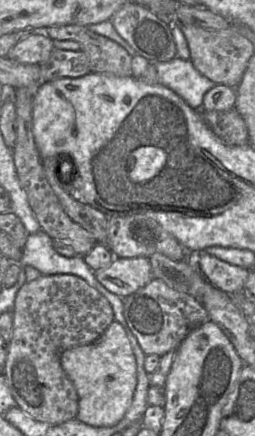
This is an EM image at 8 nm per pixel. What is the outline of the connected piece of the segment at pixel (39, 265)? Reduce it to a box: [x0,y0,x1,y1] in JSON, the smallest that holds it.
[17,230,146,377]

